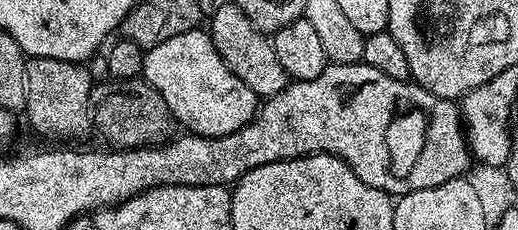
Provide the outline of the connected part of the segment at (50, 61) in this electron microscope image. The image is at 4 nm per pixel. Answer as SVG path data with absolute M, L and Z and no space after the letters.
M30 58L26 61L26 106L24 116L30 119L30 124L42 136L51 136L54 142L74 142L77 136L91 131L90 122L90 90L92 79L87 65L72 60L57 60L56 58Z

